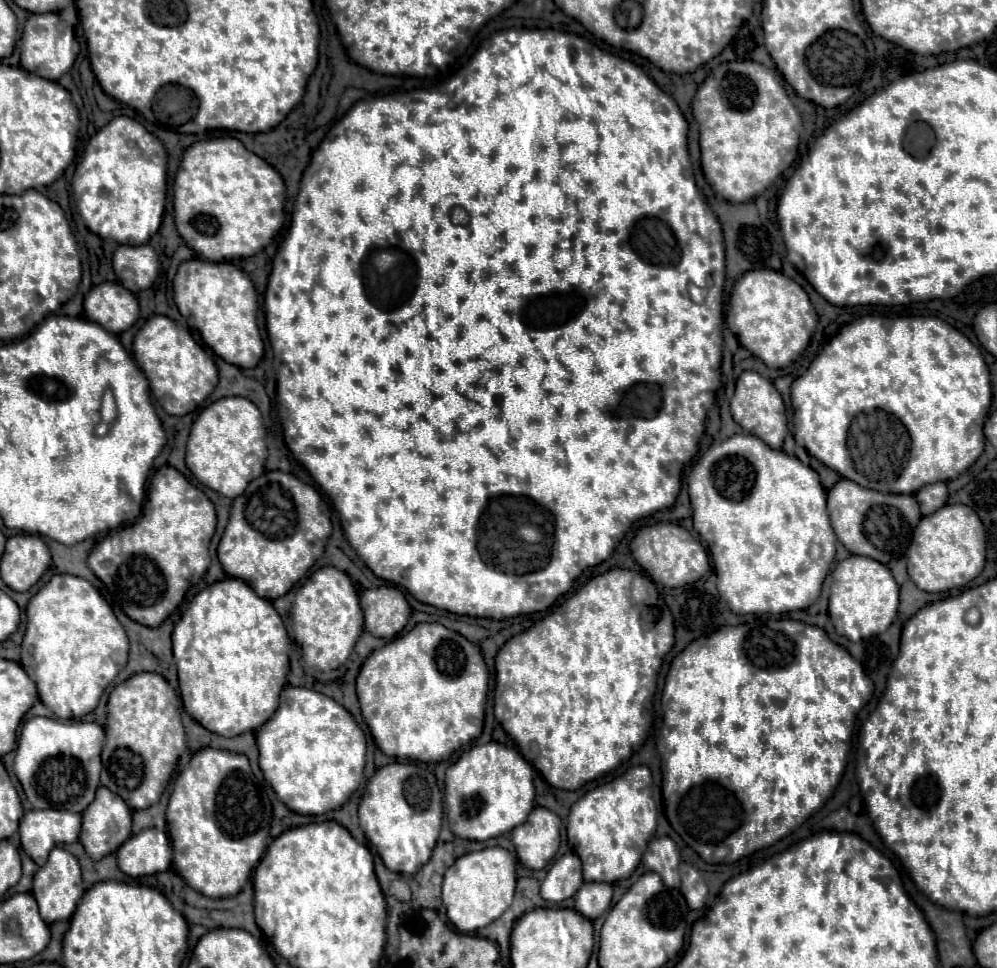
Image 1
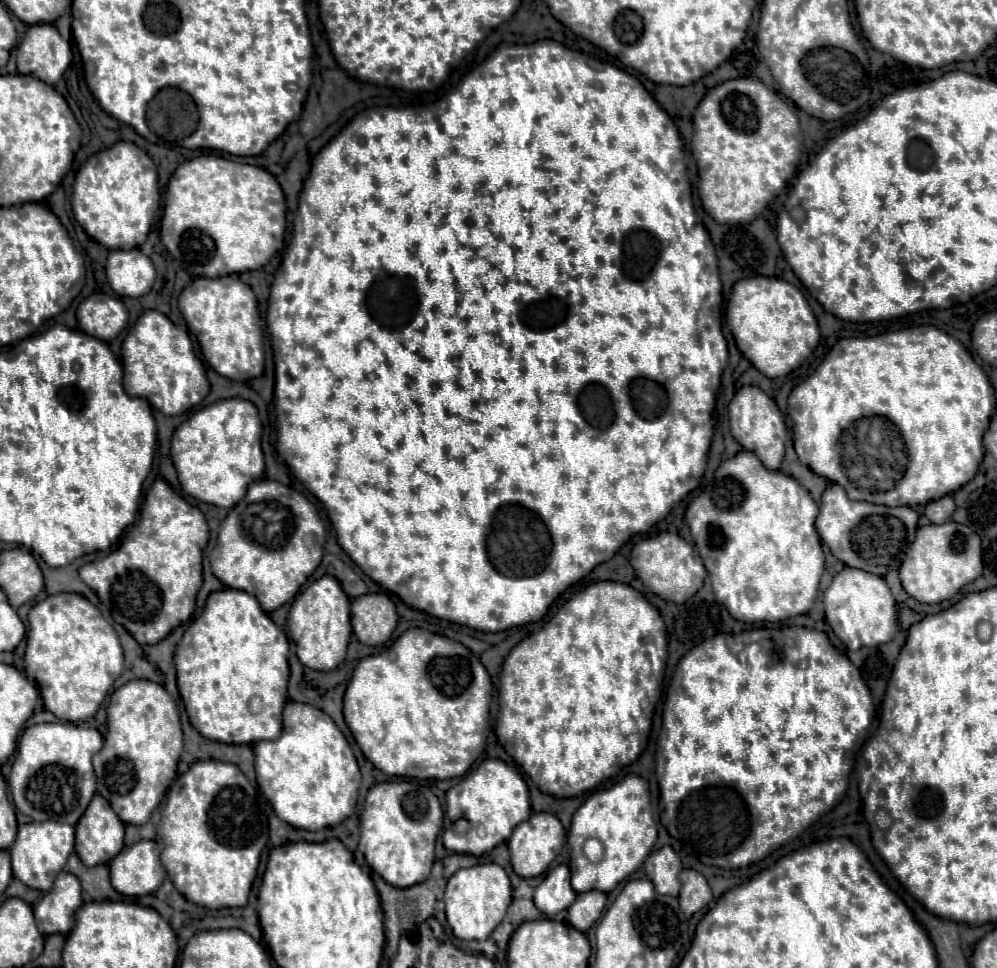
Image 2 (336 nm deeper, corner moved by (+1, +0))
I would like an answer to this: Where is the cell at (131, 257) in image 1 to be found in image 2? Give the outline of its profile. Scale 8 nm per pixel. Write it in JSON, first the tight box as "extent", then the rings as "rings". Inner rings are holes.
{"extent":[106,250,156,298],"rings":[[[112,250],[106,262],[106,278],[118,296],[140,298],[150,292],[156,270],[140,250]]]}

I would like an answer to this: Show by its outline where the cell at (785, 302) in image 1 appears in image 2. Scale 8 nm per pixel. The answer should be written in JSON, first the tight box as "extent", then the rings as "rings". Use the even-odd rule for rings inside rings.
{"extent":[726,276,820,378],"rings":[[[754,276],[744,278],[734,284],[732,296],[726,306],[726,324],[734,334],[738,350],[754,364],[758,372],[762,372],[768,378],[780,378],[796,370],[817,347],[820,341],[820,331],[816,318],[802,296],[802,292],[792,286],[786,280],[780,278],[768,278],[768,276]]]}

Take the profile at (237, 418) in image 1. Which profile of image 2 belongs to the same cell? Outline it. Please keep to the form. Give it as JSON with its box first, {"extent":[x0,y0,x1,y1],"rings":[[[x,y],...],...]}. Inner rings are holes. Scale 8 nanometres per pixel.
{"extent":[170,398,264,508],"rings":[[[228,398],[198,410],[172,434],[170,456],[178,472],[180,488],[188,496],[206,504],[232,508],[244,498],[248,484],[264,476],[256,406],[242,398]]]}

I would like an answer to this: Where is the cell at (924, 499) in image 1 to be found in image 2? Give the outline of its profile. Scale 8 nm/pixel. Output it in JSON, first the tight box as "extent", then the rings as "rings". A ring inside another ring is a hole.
{"extent":[924,494,956,524],"rings":[[[948,494],[946,498],[938,498],[938,502],[930,502],[924,506],[924,516],[932,522],[932,524],[942,524],[948,522],[950,516],[954,514],[956,506],[954,506],[954,498]]]}

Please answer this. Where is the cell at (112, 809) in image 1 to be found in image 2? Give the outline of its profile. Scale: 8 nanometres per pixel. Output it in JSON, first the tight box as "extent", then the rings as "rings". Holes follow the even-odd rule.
{"extent":[76,794,124,866],"rings":[[[96,794],[76,824],[76,854],[86,866],[108,864],[124,848],[124,824]]]}

